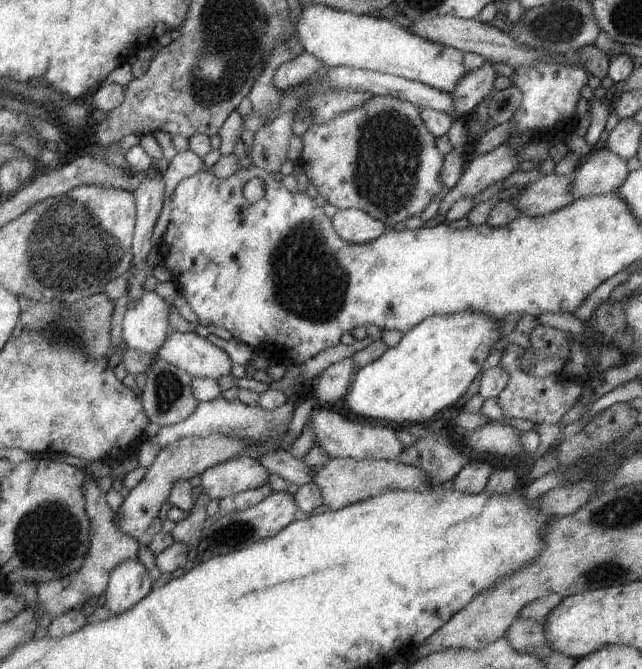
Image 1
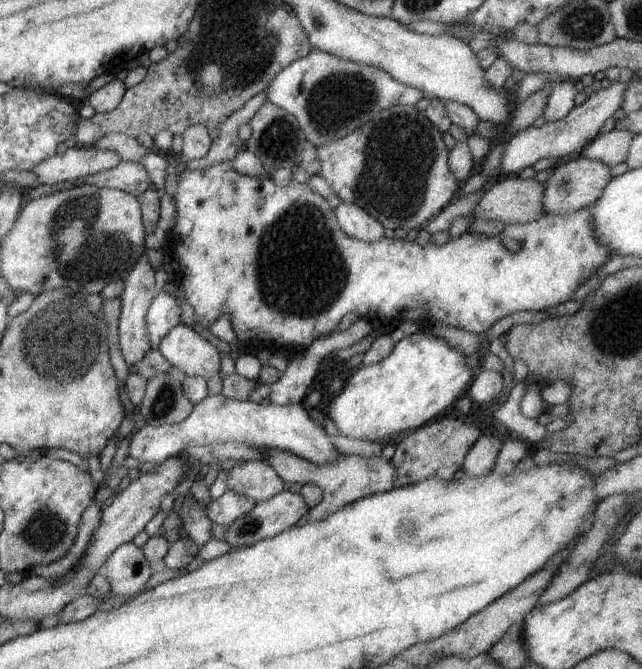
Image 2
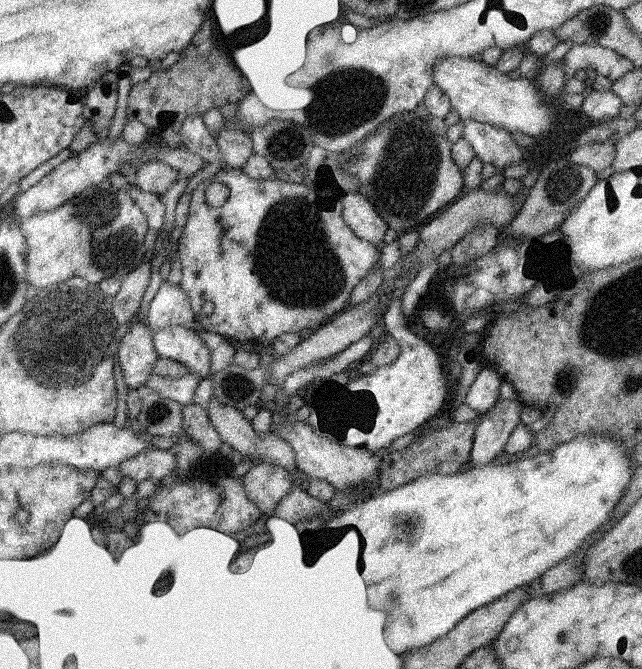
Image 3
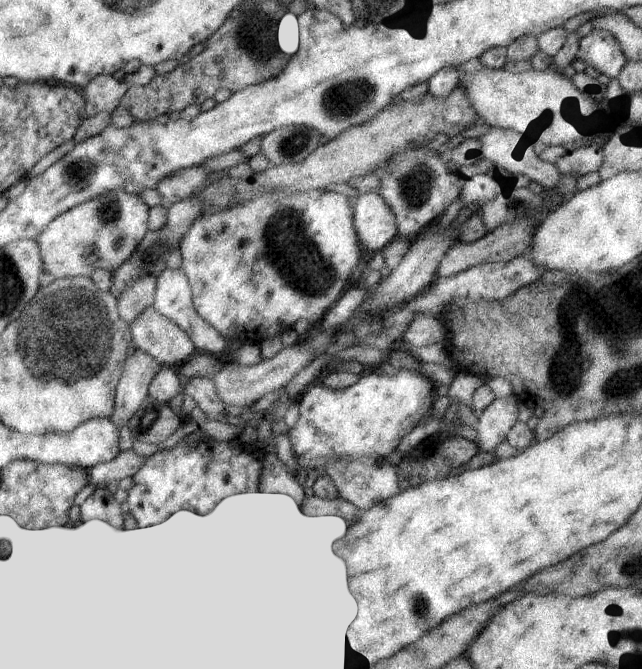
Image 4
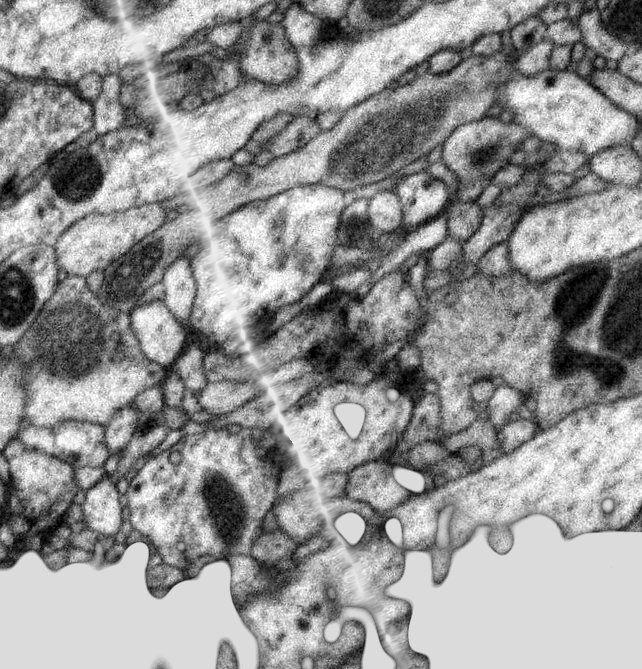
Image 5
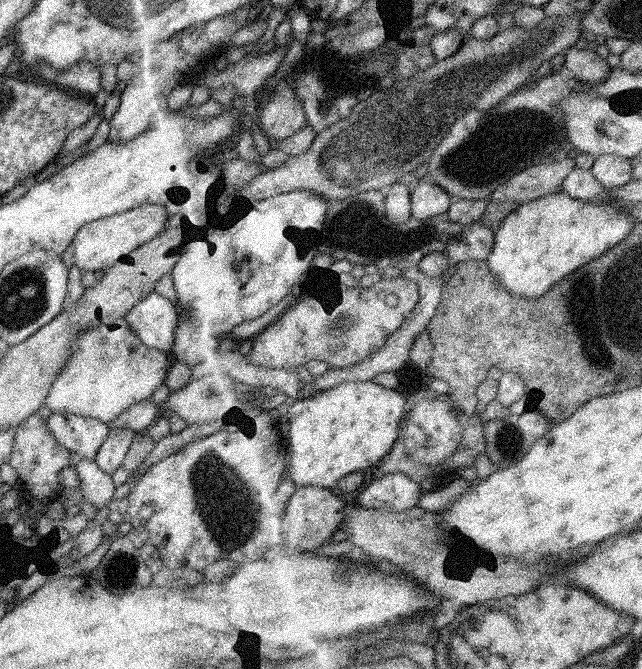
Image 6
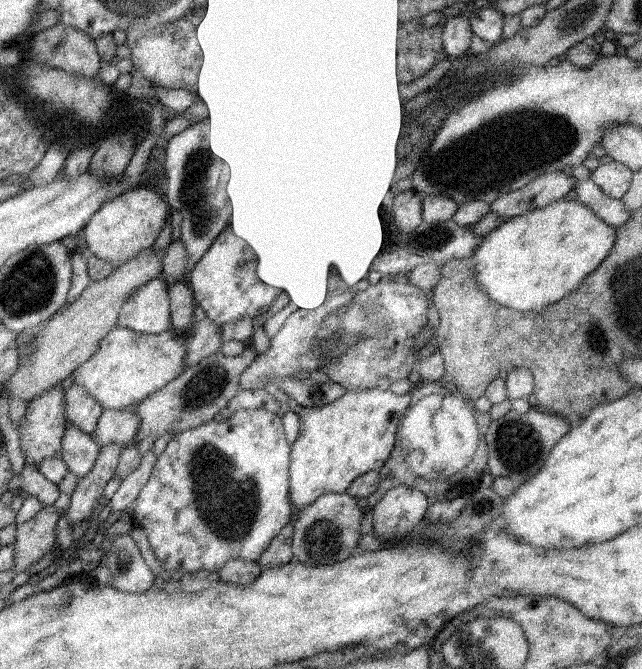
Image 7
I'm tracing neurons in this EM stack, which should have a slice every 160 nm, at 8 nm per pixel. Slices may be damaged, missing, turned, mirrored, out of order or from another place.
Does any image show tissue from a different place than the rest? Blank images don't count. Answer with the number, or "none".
none

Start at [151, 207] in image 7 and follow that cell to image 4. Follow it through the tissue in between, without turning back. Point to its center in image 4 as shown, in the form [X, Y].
[100, 234]

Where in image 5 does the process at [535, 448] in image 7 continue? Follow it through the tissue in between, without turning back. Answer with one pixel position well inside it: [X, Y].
[512, 433]

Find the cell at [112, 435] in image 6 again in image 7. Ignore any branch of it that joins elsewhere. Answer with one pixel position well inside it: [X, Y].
[90, 488]

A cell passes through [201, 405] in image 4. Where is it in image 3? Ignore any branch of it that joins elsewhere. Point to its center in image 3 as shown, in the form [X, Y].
[228, 422]

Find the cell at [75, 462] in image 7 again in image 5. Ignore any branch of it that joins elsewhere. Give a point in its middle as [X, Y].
[102, 512]

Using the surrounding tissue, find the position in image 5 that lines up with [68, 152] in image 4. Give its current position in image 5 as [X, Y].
[70, 156]

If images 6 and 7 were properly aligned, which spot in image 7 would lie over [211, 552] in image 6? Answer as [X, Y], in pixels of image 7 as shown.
[210, 547]

